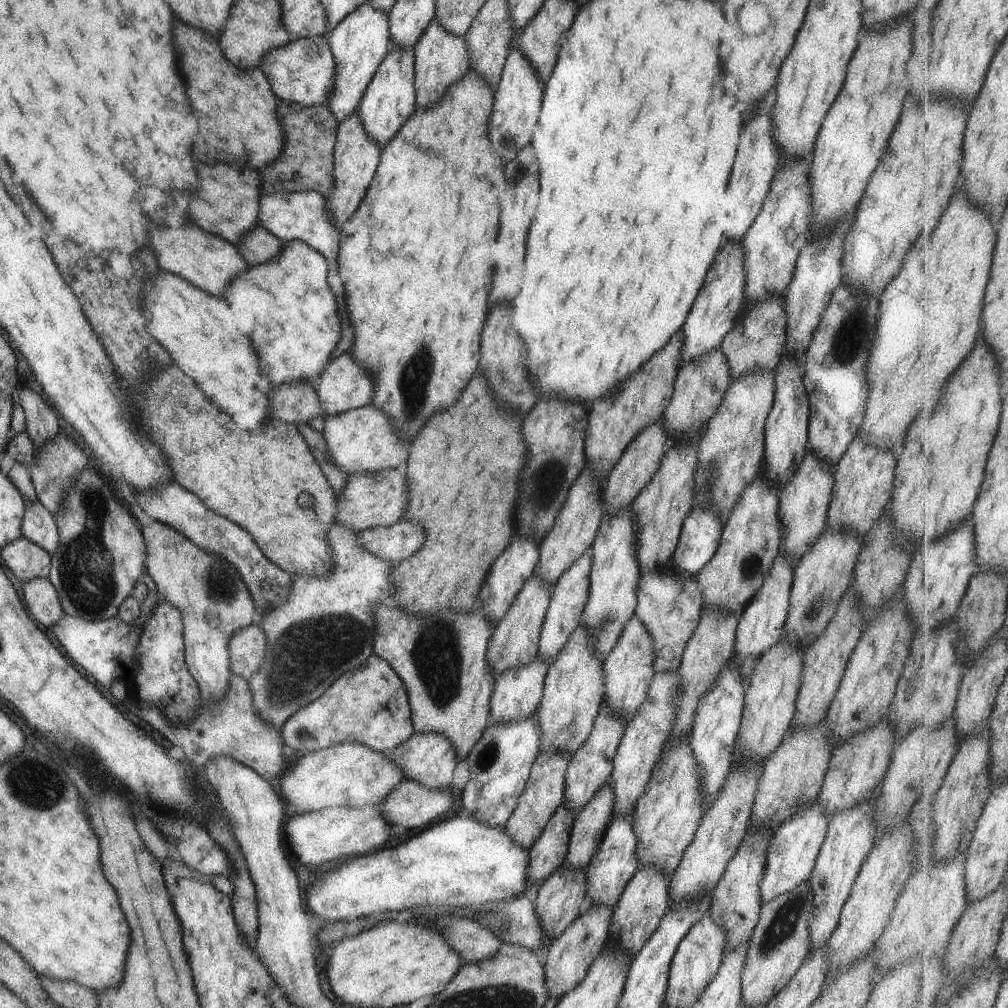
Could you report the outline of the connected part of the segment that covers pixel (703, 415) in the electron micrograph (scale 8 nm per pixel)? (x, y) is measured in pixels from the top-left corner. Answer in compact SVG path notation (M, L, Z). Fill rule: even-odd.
M720 348L710 350L702 357L679 366L674 378L671 400L660 420L669 442L685 441L688 437L695 439L702 435L706 422L720 406L723 393L731 381L728 372L729 367Z

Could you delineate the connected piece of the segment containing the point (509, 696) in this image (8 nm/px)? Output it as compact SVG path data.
M535 656L531 664L504 670L499 676L495 677L492 684L493 691L489 697L489 721L497 722L523 719L535 713L542 697L547 669L546 662Z

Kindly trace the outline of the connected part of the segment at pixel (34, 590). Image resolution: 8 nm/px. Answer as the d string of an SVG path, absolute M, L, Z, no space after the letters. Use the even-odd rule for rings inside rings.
M32 578L23 584L23 600L35 622L50 628L64 613L48 578Z

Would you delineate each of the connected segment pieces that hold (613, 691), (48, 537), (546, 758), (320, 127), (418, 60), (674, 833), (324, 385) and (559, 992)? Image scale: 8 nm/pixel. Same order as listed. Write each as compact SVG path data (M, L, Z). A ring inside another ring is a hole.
M633 616L625 623L616 643L602 662L603 686L600 706L608 707L623 723L627 724L647 694L650 680L654 675L652 669L652 644L647 629L638 617Z
M37 500L26 505L22 516L22 536L51 554L58 544L54 516Z
M541 751L535 757L530 766L524 789L520 792L517 804L511 812L511 816L504 824L504 831L510 836L515 844L522 846L526 851L534 844L541 834L543 827L547 824L552 812L563 802L564 776L571 753L557 751Z
M276 98L274 111L276 119L282 128L284 143L280 148L280 153L259 172L260 184L258 191L262 195L268 195L271 192L290 193L293 191L315 191L325 196L332 185L333 145L336 141L338 122L333 118L329 107L325 103L305 106Z
M435 18L429 21L422 35L418 38L414 50L415 102L417 109L431 108L446 88L458 81L469 70L469 53L463 37L448 33Z
M686 732L665 753L661 752L631 811L632 829L637 841L635 854L638 868L643 865L659 865L659 868L670 875L677 868L703 814L700 776L688 747L688 736L689 732Z
M345 352L322 367L314 386L326 417L365 406L372 398L372 377Z
M591 905L585 914L579 915L556 939L550 942L541 956L544 966L544 985L549 997L557 997L558 1000L583 980L591 963L606 946L611 915L612 908Z

